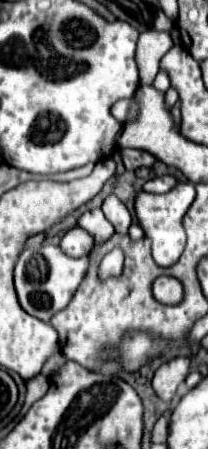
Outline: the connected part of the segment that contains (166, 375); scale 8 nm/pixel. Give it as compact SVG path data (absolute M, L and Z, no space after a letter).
M175 357L163 363L153 375L153 389L159 395L159 399L171 403L179 383L185 381L189 371L191 371L191 357Z

